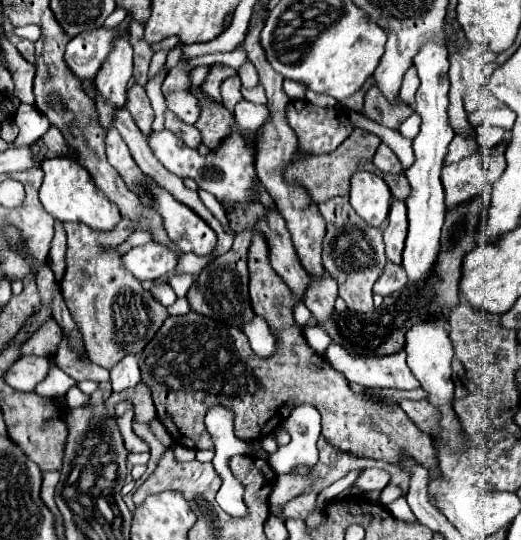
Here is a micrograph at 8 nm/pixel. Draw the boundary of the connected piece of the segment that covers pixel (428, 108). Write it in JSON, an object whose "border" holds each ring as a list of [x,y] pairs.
{"border":[[[424,45],[422,53],[418,53],[414,61],[418,75],[420,75],[420,89],[416,93],[416,107],[414,111],[422,117],[422,127],[418,137],[414,139],[414,153],[416,161],[410,169],[406,169],[406,177],[410,181],[410,195],[406,199],[408,207],[408,239],[402,253],[402,267],[408,273],[408,285],[414,281],[422,281],[426,273],[430,273],[430,265],[434,265],[434,257],[438,255],[438,241],[440,229],[444,223],[446,203],[444,203],[444,187],[442,187],[442,167],[448,155],[448,145],[454,137],[454,131],[448,121],[448,51],[440,45]]]}

